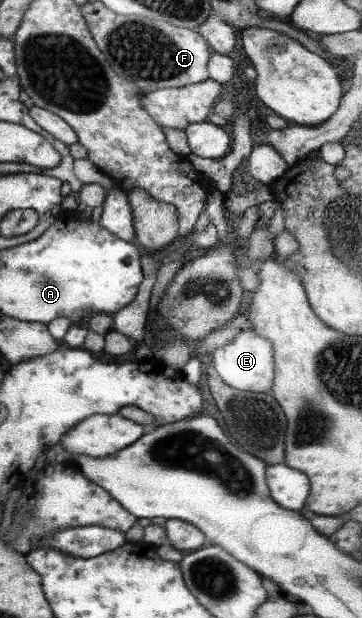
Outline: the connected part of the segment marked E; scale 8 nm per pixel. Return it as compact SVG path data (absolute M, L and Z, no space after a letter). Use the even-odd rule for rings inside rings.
M241 330L229 344L213 351L213 368L219 378L237 390L267 392L273 380L273 348L253 330Z

